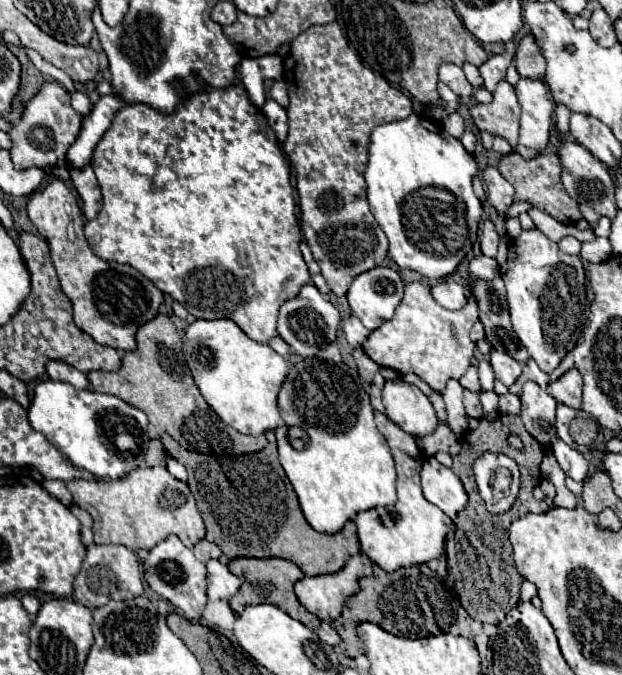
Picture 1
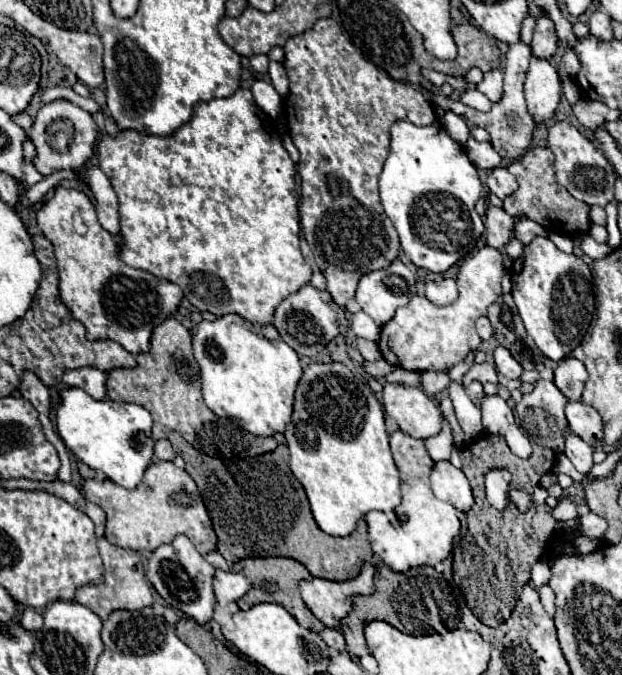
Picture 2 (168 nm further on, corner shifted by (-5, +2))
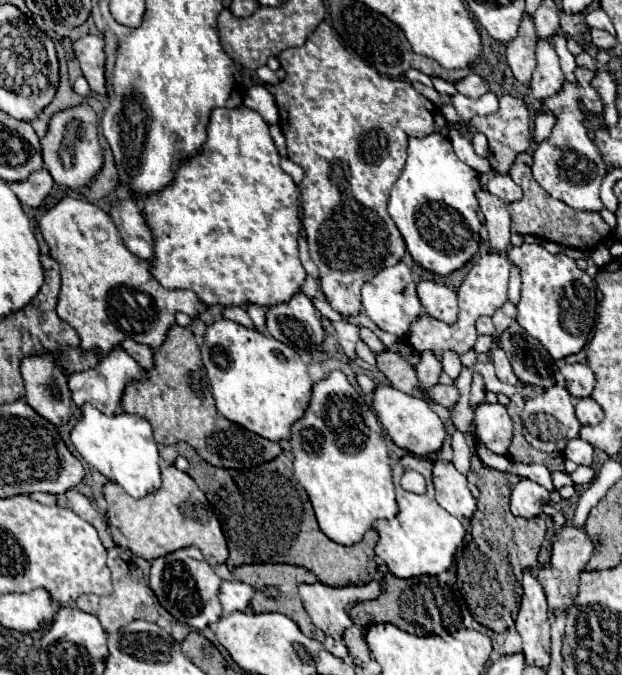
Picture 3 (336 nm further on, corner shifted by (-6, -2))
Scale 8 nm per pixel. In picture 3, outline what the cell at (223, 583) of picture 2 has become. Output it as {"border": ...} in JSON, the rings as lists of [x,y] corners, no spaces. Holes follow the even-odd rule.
{"border":[[[231,580],[231,582],[223,582],[221,584],[221,592],[219,592],[219,600],[223,604],[223,610],[227,614],[237,612],[237,610],[247,610],[251,598],[253,598],[255,590],[249,584],[243,584],[239,580]]]}

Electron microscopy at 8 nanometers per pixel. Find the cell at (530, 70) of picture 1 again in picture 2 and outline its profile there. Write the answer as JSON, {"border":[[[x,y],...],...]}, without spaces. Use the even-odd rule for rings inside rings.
{"border":[[[540,16],[536,18],[536,28],[534,28],[534,38],[532,38],[532,56],[550,60],[556,54],[558,48],[558,36],[554,32],[554,24],[550,18]]]}

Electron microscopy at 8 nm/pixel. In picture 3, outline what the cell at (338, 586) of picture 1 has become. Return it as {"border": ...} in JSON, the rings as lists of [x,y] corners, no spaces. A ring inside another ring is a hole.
{"border":[[[373,580],[363,586],[343,586],[331,588],[321,582],[301,584],[299,596],[301,602],[317,628],[321,628],[327,636],[335,640],[343,638],[343,630],[347,630],[353,622],[349,618],[351,606],[363,600],[373,600],[381,592],[379,584]]]}

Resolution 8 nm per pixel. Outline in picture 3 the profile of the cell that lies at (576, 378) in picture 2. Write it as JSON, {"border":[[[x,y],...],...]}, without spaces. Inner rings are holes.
{"border":[[[565,364],[561,368],[561,374],[565,376],[565,386],[575,398],[587,398],[591,396],[595,388],[595,376],[593,370],[587,364]]]}

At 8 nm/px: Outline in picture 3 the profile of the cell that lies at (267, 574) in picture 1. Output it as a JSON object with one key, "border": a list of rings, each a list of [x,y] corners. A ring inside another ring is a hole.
{"border":[[[249,564],[249,566],[233,568],[231,574],[239,582],[253,586],[253,590],[255,590],[255,598],[251,600],[253,612],[281,612],[281,614],[289,616],[301,628],[301,632],[305,636],[319,640],[319,642],[325,640],[325,634],[311,622],[311,618],[307,616],[307,612],[299,600],[299,594],[297,594],[297,586],[301,582],[317,582],[317,576],[313,572],[309,572],[301,566],[289,566],[289,564]]]}

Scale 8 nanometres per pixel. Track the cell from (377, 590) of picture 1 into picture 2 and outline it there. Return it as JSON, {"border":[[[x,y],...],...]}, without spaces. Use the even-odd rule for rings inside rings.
{"border":[[[378,562],[376,570],[378,570],[374,576],[376,590],[370,596],[354,598],[354,612],[362,622],[384,620],[384,622],[392,624],[394,628],[398,628],[400,632],[406,632],[412,636],[424,636],[424,634],[432,634],[432,632],[445,634],[447,632],[422,568],[412,568],[412,570],[400,574],[400,572],[392,572],[384,562]]]}

